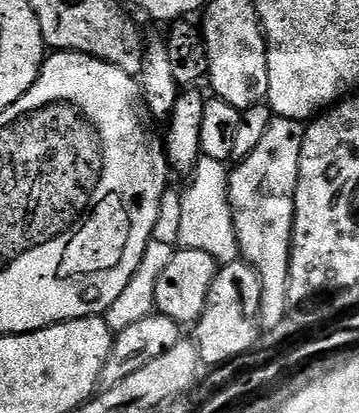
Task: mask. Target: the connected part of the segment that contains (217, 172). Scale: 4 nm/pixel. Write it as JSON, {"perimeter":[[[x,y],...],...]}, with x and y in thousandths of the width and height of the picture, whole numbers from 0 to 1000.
{"perimeter":[[[557,378],[526,441],[529,453],[510,465],[507,501],[496,508],[496,576],[507,584],[499,588],[515,600],[557,600],[557,610],[579,610],[579,620],[607,632],[610,646],[666,632],[657,552],[635,475],[641,433],[632,404],[588,380]]]}

